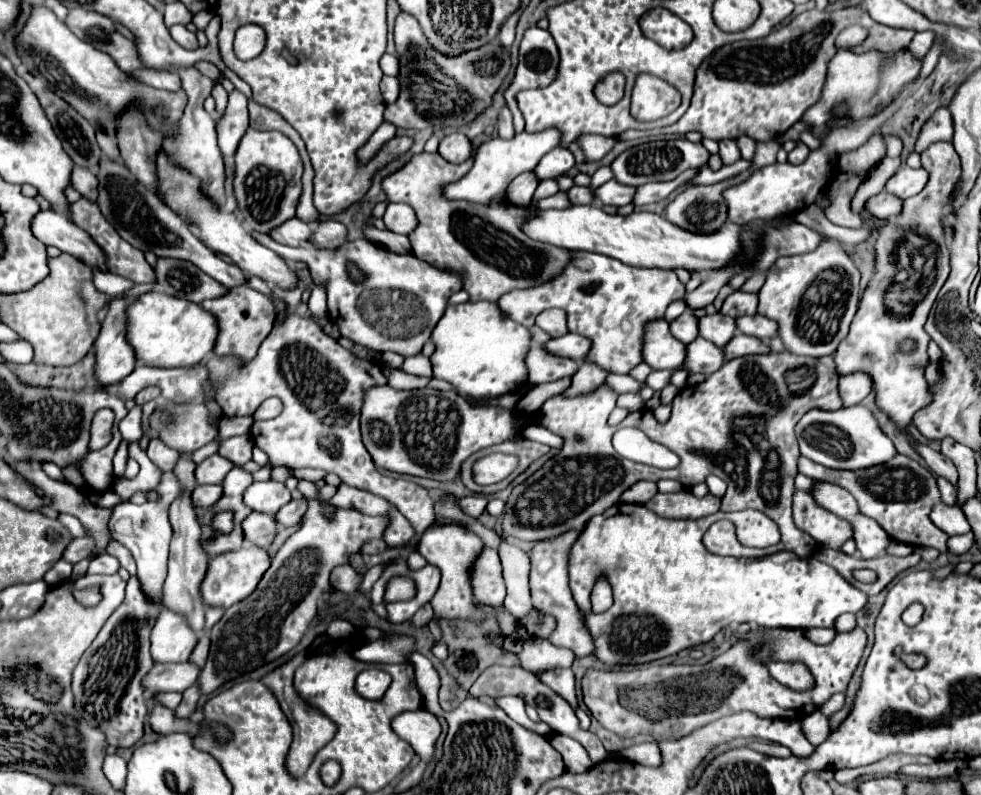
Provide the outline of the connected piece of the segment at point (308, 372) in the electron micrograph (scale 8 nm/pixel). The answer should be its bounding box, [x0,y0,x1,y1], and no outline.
[206,314,436,550]

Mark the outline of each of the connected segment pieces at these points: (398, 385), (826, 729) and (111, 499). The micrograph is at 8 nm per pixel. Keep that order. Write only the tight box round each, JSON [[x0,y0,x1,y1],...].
[[384,368,432,390],[802,712,830,744],[96,492,121,508]]

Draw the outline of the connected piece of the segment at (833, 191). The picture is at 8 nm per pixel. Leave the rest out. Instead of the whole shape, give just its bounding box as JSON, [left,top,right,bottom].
[826,134,886,228]

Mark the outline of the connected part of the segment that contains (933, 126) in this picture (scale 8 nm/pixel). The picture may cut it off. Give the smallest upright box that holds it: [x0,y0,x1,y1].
[916,108,954,152]

